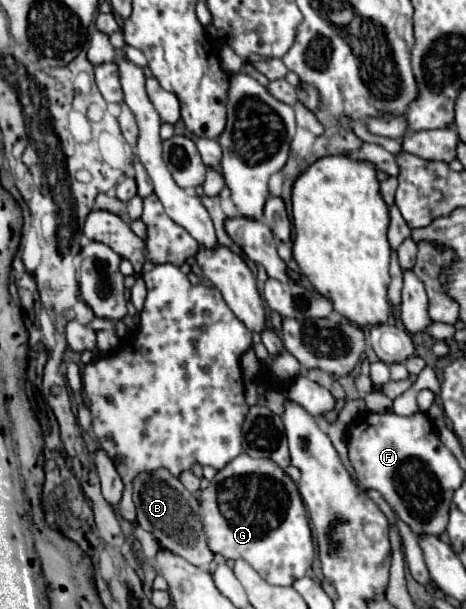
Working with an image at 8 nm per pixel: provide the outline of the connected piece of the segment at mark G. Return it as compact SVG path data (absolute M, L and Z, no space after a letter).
M239 454L201 492L201 522L209 548L225 558L243 558L269 584L291 586L313 564L315 546L297 484L273 460Z

